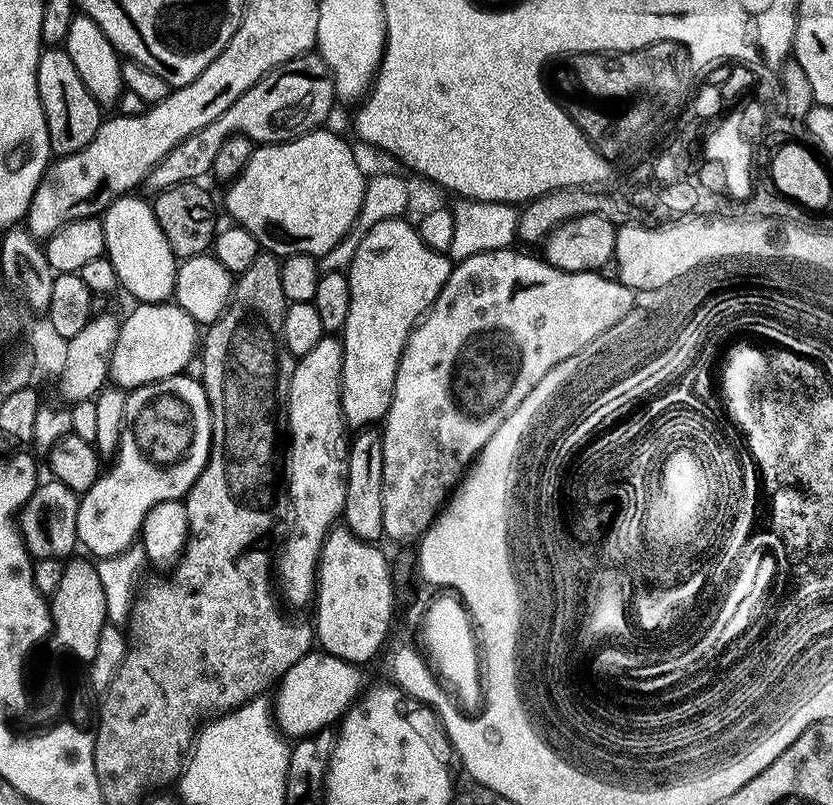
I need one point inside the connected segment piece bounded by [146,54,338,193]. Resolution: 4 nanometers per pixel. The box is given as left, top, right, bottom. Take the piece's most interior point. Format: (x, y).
(294, 98)

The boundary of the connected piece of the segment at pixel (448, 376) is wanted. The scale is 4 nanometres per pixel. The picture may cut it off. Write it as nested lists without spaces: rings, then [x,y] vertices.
[[[509,246],[507,248],[499,248],[493,252],[483,252],[482,254],[474,254],[470,258],[459,261],[453,267],[450,278],[446,282],[446,286],[442,286],[442,290],[438,294],[438,298],[432,304],[432,307],[424,313],[422,319],[413,327],[412,333],[408,335],[408,341],[404,347],[404,353],[400,359],[400,365],[398,366],[398,374],[396,375],[396,381],[394,382],[394,390],[392,391],[392,405],[388,408],[388,414],[382,421],[382,435],[384,437],[384,465],[382,466],[382,478],[384,479],[384,493],[382,494],[382,522],[384,523],[384,536],[387,539],[397,540],[400,544],[408,544],[411,542],[419,541],[420,537],[424,535],[426,529],[431,526],[432,521],[436,518],[436,513],[444,507],[446,501],[449,499],[450,493],[455,489],[456,485],[460,483],[465,472],[468,471],[473,460],[476,459],[476,455],[481,452],[486,446],[486,442],[490,442],[490,438],[494,438],[494,430],[498,430],[498,426],[502,426],[502,422],[506,418],[510,418],[510,414],[514,414],[514,410],[518,410],[518,406],[522,406],[522,398],[526,398],[526,394],[530,394],[530,390],[534,390],[534,386],[538,386],[538,382],[542,382],[542,378],[546,378],[546,374],[553,371],[557,366],[555,364],[563,365],[572,354],[578,353],[582,350],[587,343],[594,341],[594,338],[598,338],[606,330],[610,330],[618,321],[628,315],[634,308],[632,303],[632,297],[634,292],[628,286],[620,283],[619,280],[607,280],[602,278],[599,271],[595,272],[563,272],[560,268],[553,268],[551,264],[545,262],[539,255],[527,256],[524,252],[515,252],[515,247]]]

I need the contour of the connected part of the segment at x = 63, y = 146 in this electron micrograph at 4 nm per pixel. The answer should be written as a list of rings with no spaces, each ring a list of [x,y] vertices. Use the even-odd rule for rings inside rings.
[[[60,46],[45,47],[38,58],[36,77],[38,98],[42,102],[53,153],[62,157],[82,150],[82,146],[86,146],[86,142],[90,142],[90,138],[98,134],[102,123],[102,106],[93,98],[90,90],[86,90],[78,69],[74,67],[74,62],[70,62],[70,54]]]

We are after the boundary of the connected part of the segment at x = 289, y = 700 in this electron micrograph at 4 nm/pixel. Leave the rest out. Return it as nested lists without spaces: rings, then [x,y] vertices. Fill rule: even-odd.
[[[323,650],[307,652],[298,662],[294,662],[294,666],[290,666],[290,670],[286,670],[284,676],[279,677],[278,687],[275,689],[276,704],[274,700],[276,727],[288,738],[311,738],[317,732],[331,729],[365,691],[366,683],[364,684],[364,676],[360,672],[363,671],[357,665],[347,664],[342,658],[334,658]]]

